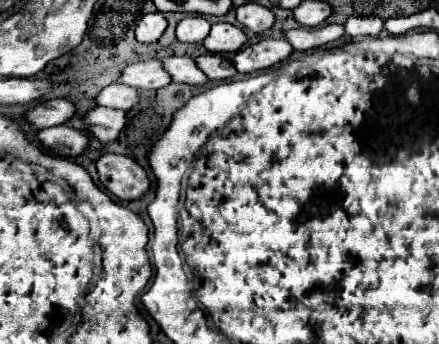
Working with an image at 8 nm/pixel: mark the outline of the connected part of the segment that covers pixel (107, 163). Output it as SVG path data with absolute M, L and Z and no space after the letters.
M103 154L97 160L97 174L105 188L119 200L143 198L151 188L145 168L123 154Z

